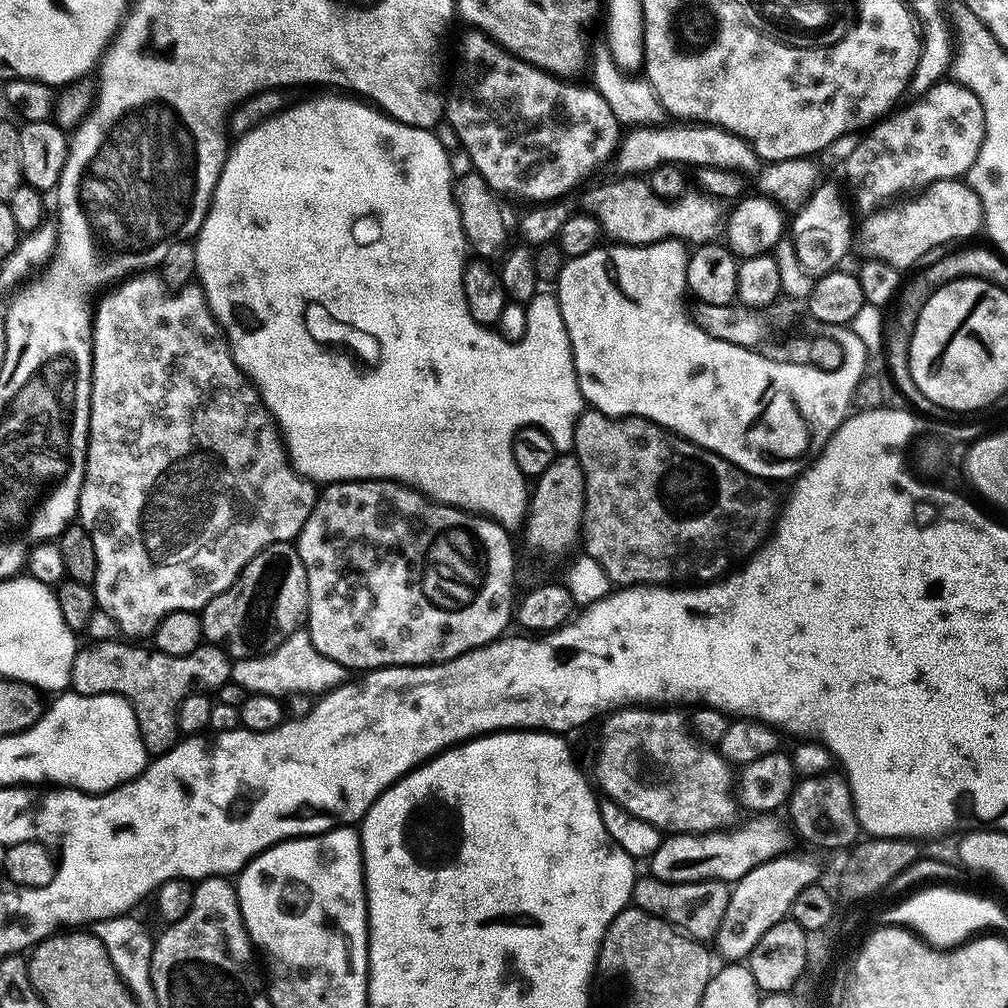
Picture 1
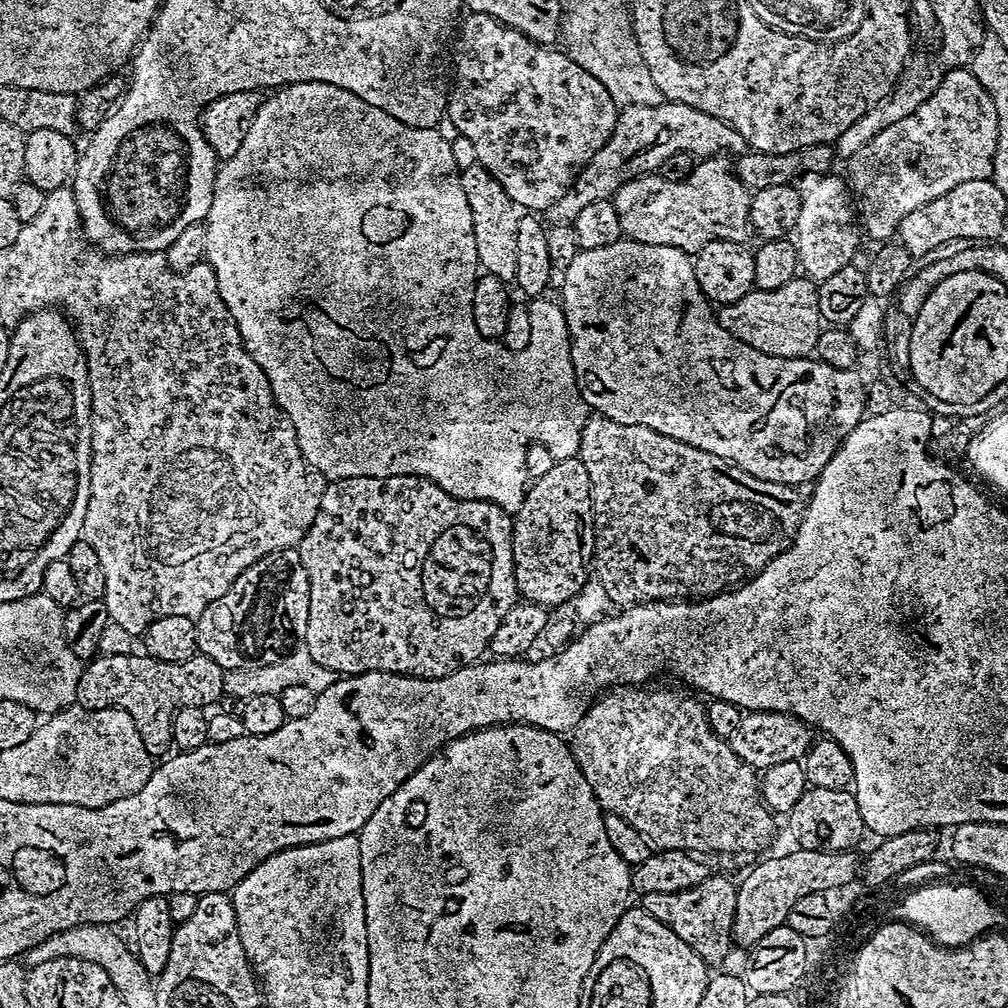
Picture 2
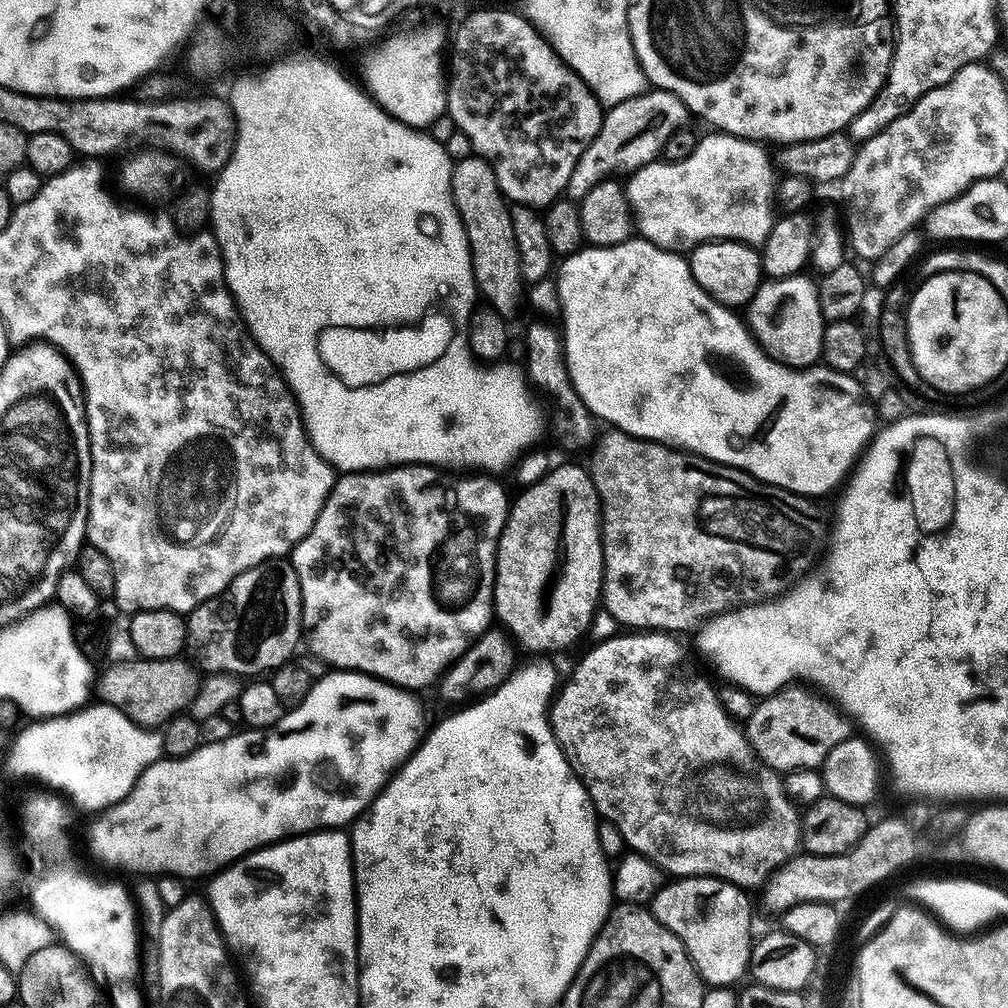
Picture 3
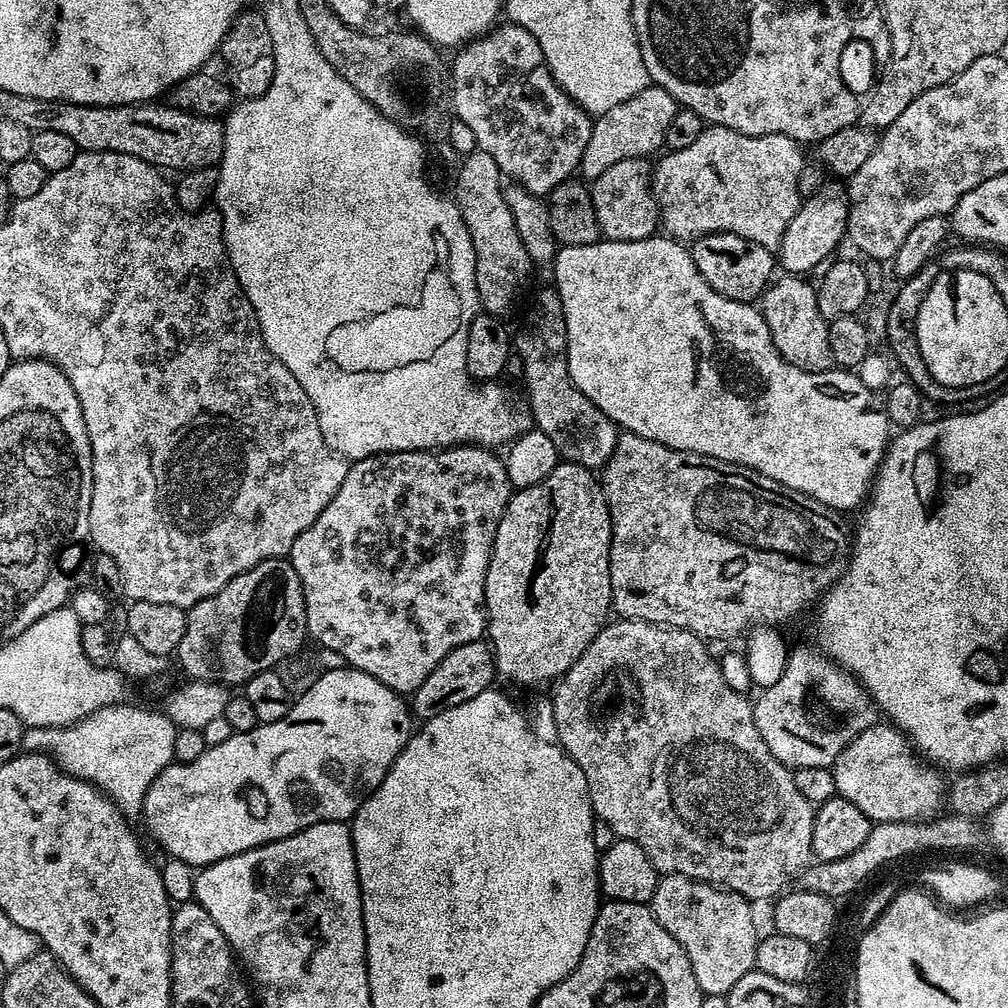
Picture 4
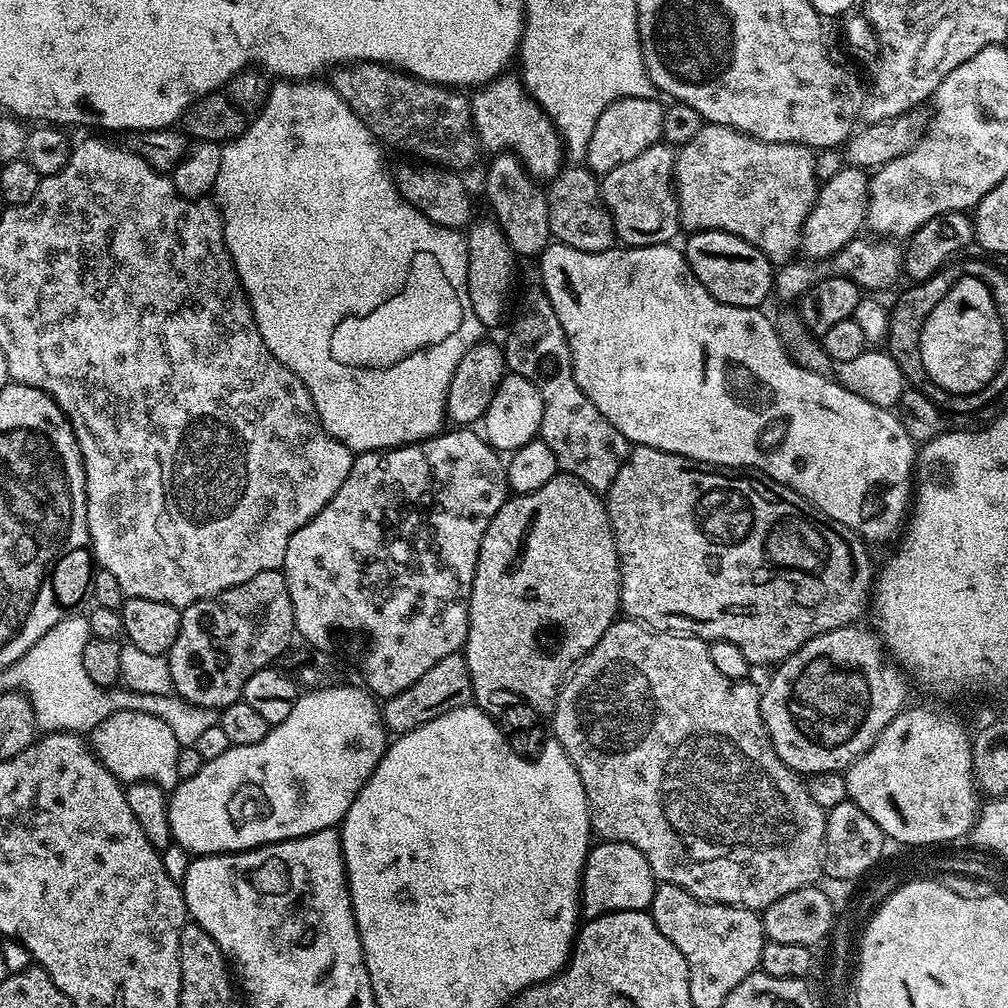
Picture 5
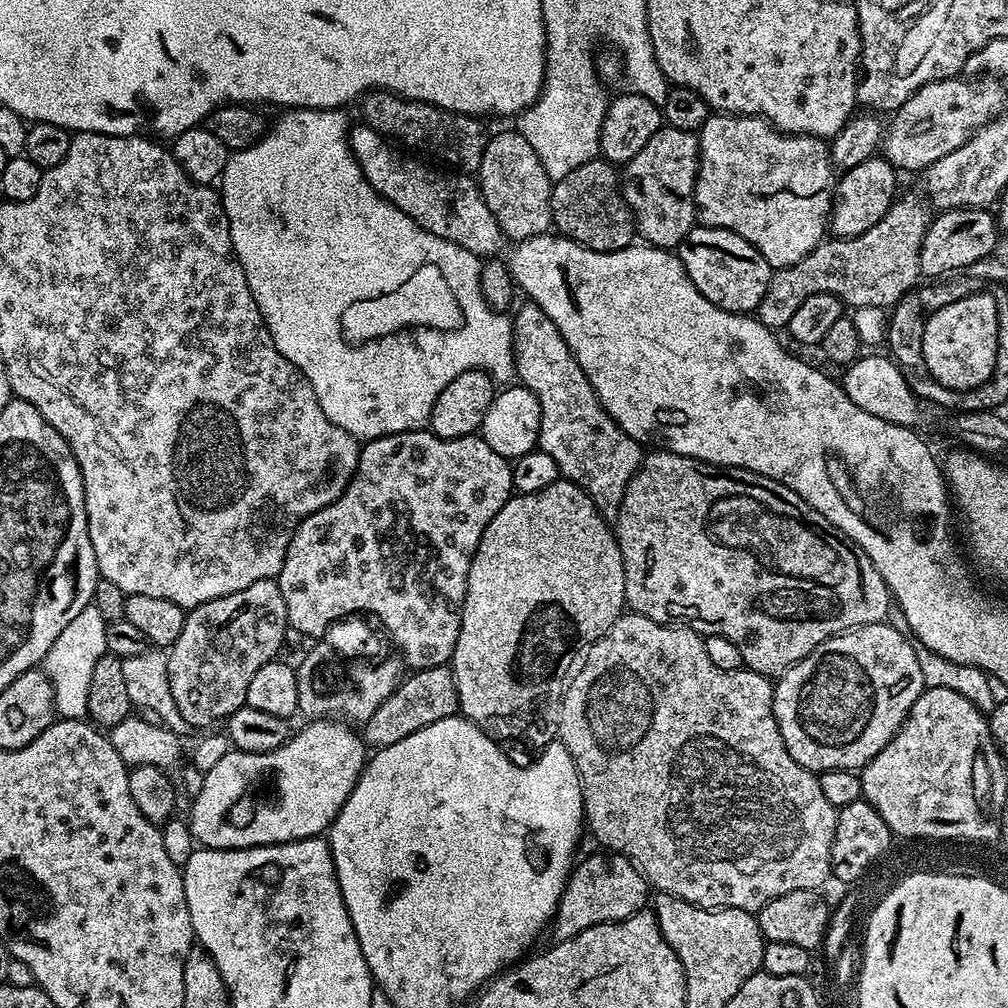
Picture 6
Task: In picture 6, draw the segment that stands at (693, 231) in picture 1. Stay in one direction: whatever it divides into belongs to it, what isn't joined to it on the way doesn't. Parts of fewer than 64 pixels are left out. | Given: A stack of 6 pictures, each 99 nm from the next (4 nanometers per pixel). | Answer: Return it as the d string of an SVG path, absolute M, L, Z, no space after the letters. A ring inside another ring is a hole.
M712 114L707 122L700 127L698 133L700 141L700 165L696 175L696 219L706 228L725 228L750 242L766 258L772 269L794 266L794 262L802 262L810 250L814 250L825 239L830 228L830 217L832 214L832 201L836 190L837 173L834 171L830 148L821 137L818 136L789 136L786 132L779 132L772 127L767 120L758 116L738 116L735 114Z

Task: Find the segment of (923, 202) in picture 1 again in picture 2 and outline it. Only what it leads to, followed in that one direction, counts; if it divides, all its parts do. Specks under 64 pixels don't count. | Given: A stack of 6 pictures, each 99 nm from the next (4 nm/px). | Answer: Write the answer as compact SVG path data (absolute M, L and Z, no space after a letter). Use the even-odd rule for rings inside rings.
M991 178L962 182L946 194L934 198L934 202L926 202L926 206L918 206L918 210L910 210L910 214L900 220L898 240L904 251L914 258L927 257L940 250L935 248L951 240L996 242L1004 232L1004 208L1006 202Z

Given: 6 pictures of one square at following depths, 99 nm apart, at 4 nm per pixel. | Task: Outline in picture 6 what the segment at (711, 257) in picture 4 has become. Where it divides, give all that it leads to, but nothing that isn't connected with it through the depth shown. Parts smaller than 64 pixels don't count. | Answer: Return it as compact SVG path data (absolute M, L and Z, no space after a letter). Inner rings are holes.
M696 226L680 243L678 255L690 282L698 286L707 300L727 312L748 314L759 309L774 269L758 249L746 242L746 238L725 228Z

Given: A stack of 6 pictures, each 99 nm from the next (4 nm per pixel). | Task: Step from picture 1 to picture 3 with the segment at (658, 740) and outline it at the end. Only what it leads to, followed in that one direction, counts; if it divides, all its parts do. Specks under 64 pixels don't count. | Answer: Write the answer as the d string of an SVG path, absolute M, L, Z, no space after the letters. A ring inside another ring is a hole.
M636 630L631 634L617 634L593 643L592 649L581 658L568 681L563 681L550 705L550 723L554 738L560 749L566 754L570 766L584 782L588 796L596 807L597 813L605 821L612 823L621 832L624 843L633 852L638 852L648 860L653 860L665 873L673 877L682 876L717 876L745 890L759 889L765 880L780 865L797 855L800 843L800 817L797 805L792 803L784 790L781 773L768 768L756 757L754 749L748 745L748 738L743 727L728 715L720 704L717 689L696 669L688 652L679 644L675 635L663 630Z

